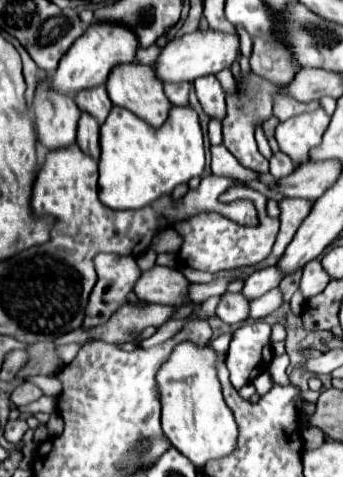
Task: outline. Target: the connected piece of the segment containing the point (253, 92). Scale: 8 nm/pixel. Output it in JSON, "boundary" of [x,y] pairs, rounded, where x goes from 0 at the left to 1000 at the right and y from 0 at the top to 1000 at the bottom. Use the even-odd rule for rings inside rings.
{"boundary":[[[706,153],[706,174],[717,182],[717,199],[694,195],[688,203],[659,203],[659,216],[665,216],[665,237],[653,245],[653,304],[659,312],[723,354],[735,358],[781,358],[781,333],[764,329],[764,321],[752,317],[746,308],[746,296],[741,296],[741,266],[746,258],[764,258],[787,245],[793,237],[793,199],[805,191],[828,191],[828,182],[810,182],[810,178],[793,178],[787,170],[752,161],[746,153]]]}

